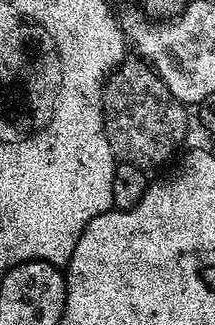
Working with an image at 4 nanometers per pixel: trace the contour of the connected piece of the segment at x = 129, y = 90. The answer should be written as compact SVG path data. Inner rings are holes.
M125 59L108 74L103 87L104 130L117 162L148 171L151 165L170 160L188 133L189 110L170 95L151 65L139 59Z

